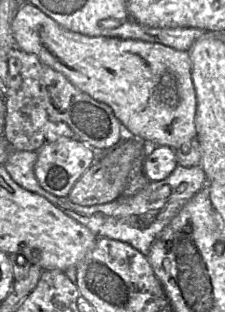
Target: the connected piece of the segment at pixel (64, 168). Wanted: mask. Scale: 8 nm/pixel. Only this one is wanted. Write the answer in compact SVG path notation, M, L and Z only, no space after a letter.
M78 138L45 142L37 151L35 176L47 192L67 197L77 180L96 160L97 151Z

